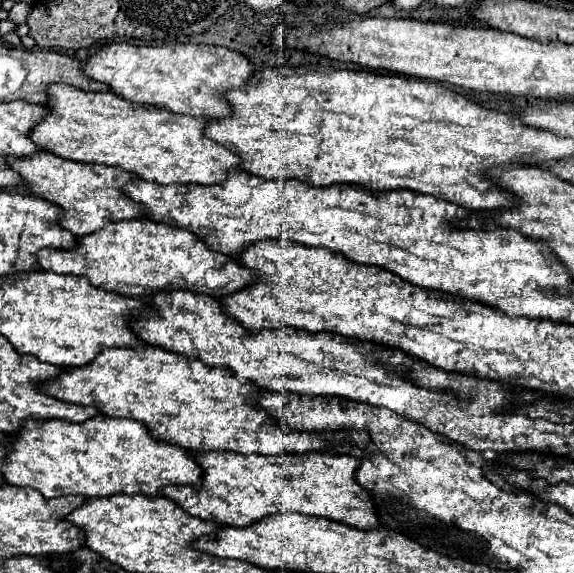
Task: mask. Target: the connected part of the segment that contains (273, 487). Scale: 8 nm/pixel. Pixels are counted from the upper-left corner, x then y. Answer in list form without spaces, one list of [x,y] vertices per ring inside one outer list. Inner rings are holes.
[[[202,452],[194,454],[202,466],[200,486],[168,486],[166,498],[184,506],[188,514],[218,522],[222,526],[250,526],[276,512],[300,512],[308,516],[322,516],[358,530],[378,526],[378,516],[368,490],[356,482],[360,458],[334,452],[308,454],[236,454],[236,452]]]

